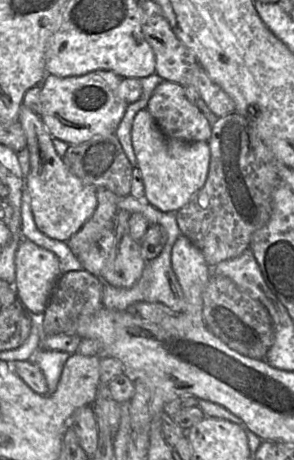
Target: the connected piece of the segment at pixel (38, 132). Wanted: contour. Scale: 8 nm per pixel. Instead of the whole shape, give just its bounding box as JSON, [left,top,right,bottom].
[18,104,95,241]

